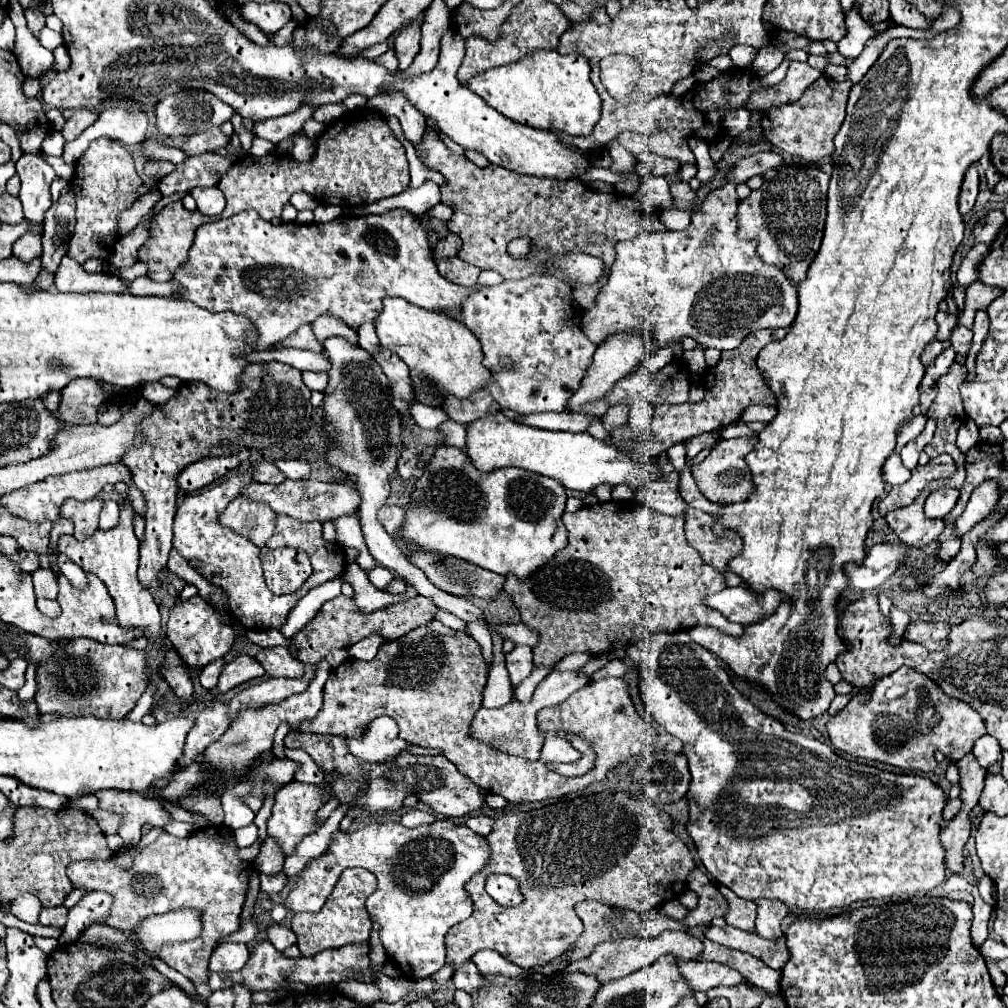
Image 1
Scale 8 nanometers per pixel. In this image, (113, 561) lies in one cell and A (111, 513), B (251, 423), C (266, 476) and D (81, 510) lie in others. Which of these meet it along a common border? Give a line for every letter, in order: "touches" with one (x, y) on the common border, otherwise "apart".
A: touches (116, 524)
B: touches (139, 579)
C: apart
D: touches (86, 538)

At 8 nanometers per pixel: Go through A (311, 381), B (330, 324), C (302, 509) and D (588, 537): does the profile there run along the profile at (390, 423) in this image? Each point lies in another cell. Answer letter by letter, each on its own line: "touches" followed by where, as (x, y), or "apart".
A: touches (327, 382)
B: touches (340, 336)
C: touches (359, 496)
D: touches (532, 630)

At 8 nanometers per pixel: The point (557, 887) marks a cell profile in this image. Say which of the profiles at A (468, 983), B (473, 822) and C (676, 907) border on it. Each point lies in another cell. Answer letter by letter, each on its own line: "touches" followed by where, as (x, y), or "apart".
A: touches (462, 964)
B: touches (491, 827)
C: touches (669, 900)

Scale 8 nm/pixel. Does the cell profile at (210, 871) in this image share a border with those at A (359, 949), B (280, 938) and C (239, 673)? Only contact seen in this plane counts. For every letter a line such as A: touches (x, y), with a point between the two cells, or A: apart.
A: touches (208, 983)
B: apart
C: apart

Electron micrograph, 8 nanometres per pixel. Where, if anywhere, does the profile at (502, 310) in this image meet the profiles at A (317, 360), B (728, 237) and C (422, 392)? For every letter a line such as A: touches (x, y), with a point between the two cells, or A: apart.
A: apart
B: touches (584, 330)
C: touches (480, 349)

